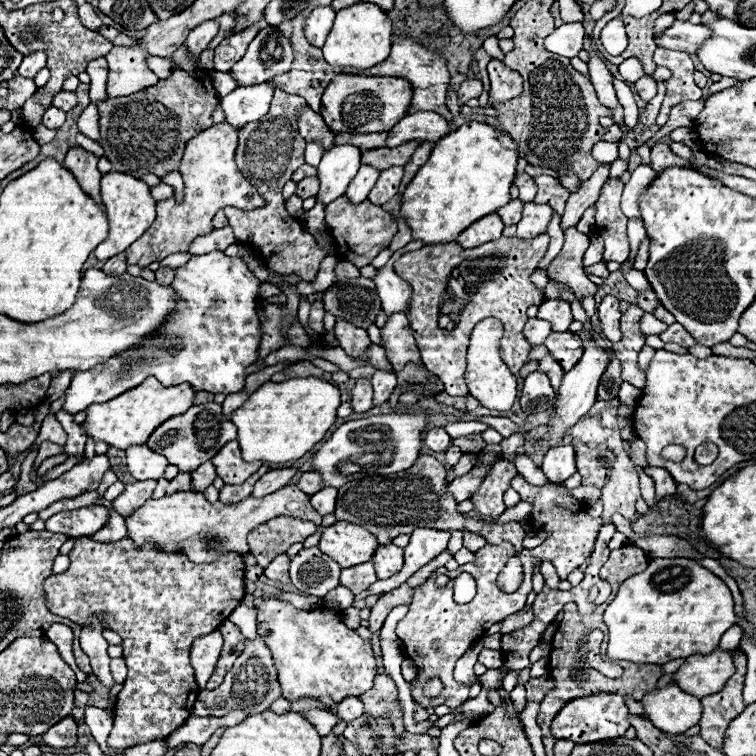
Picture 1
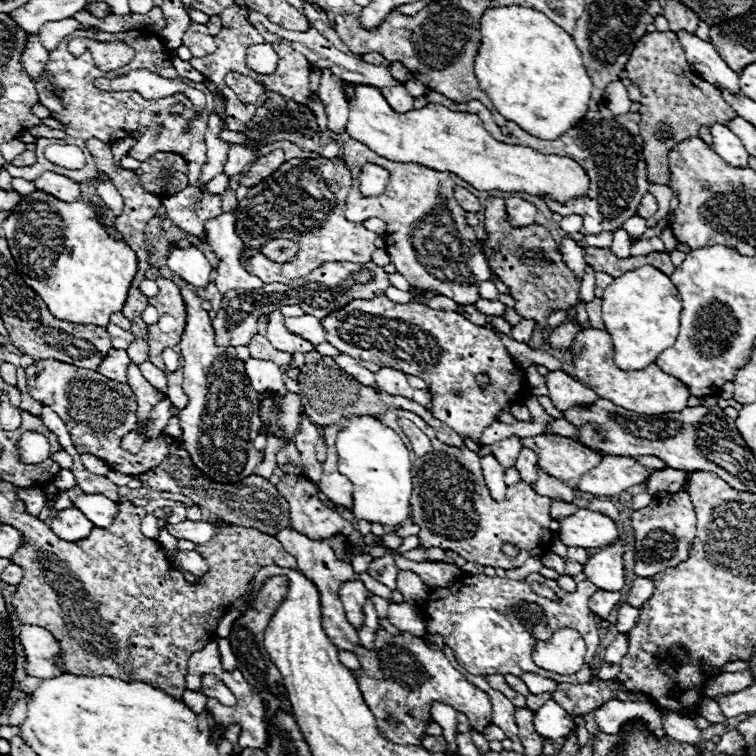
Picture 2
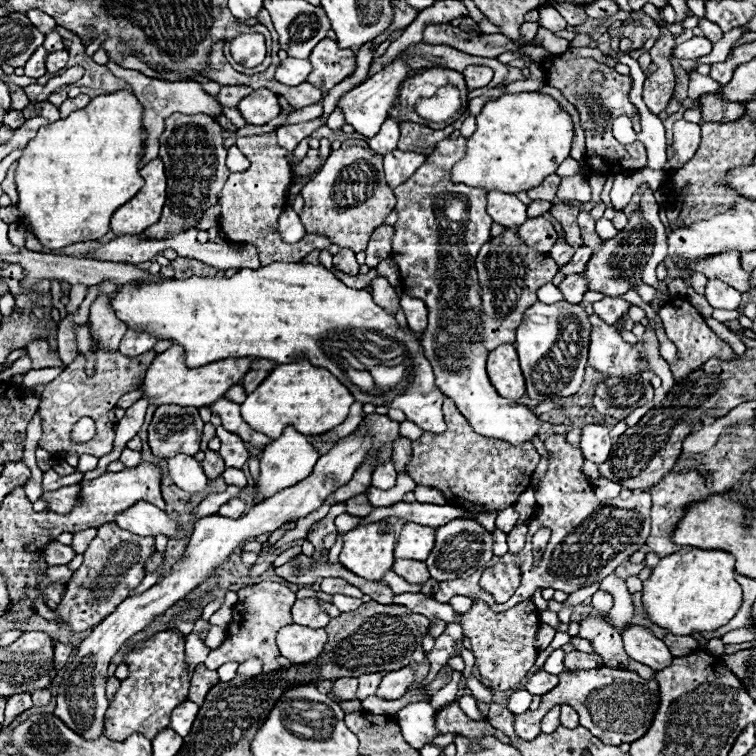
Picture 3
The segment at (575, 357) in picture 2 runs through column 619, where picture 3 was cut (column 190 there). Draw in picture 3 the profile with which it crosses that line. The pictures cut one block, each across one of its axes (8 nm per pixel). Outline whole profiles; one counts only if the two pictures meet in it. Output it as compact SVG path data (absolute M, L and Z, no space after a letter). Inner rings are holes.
M174 344L166 352L154 358L140 388L144 390L144 396L150 398L150 402L156 406L178 404L178 406L202 408L222 398L230 386L242 382L250 364L252 364L252 358L224 358L224 360L218 360L218 362L212 362L200 368L188 368L184 364L184 348Z

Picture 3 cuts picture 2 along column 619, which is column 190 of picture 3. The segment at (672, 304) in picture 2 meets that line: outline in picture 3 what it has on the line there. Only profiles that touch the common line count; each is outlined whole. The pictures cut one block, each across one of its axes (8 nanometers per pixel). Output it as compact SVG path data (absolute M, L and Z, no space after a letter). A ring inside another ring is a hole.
M272 262L258 270L238 270L232 278L190 276L184 280L172 278L158 284L126 284L118 286L114 296L116 298L112 300L112 306L118 318L128 324L128 328L146 330L160 338L172 338L176 344L184 346L186 364L190 368L198 368L222 358L246 356L268 358L276 364L286 364L298 354L306 354L314 366L328 368L362 404L372 402L378 406L380 400L378 396L370 396L352 384L346 372L322 350L322 342L336 332L352 330L372 330L380 336L400 340L404 342L406 355L418 372L414 370L410 374L412 380L404 394L396 396L390 404L380 402L380 406L402 410L406 420L418 424L424 432L440 434L446 430L442 414L444 394L434 384L432 366L424 356L418 334L414 334L410 328L400 328L392 314L374 304L370 292L348 288L322 264Z

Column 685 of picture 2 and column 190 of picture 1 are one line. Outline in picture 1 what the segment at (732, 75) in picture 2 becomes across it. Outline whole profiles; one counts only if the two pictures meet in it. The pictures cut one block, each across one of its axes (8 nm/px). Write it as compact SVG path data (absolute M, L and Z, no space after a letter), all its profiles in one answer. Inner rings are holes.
M206 20L206 22L202 22L200 26L196 26L196 28L188 34L188 38L186 38L188 50L192 50L192 54L200 54L200 52L208 46L208 42L218 34L218 30L220 30L220 24L218 24L216 20Z

